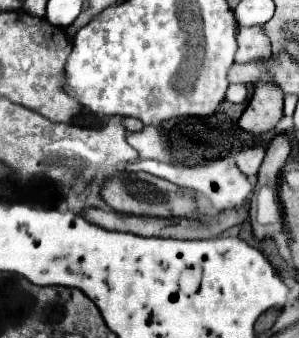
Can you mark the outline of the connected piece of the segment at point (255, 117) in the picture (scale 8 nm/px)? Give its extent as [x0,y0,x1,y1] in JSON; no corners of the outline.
[239,81,283,135]

